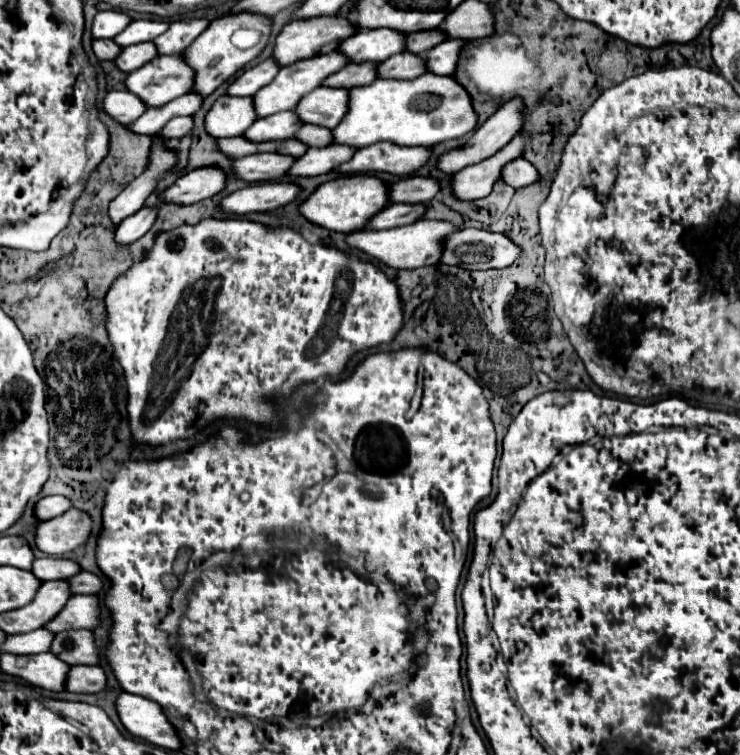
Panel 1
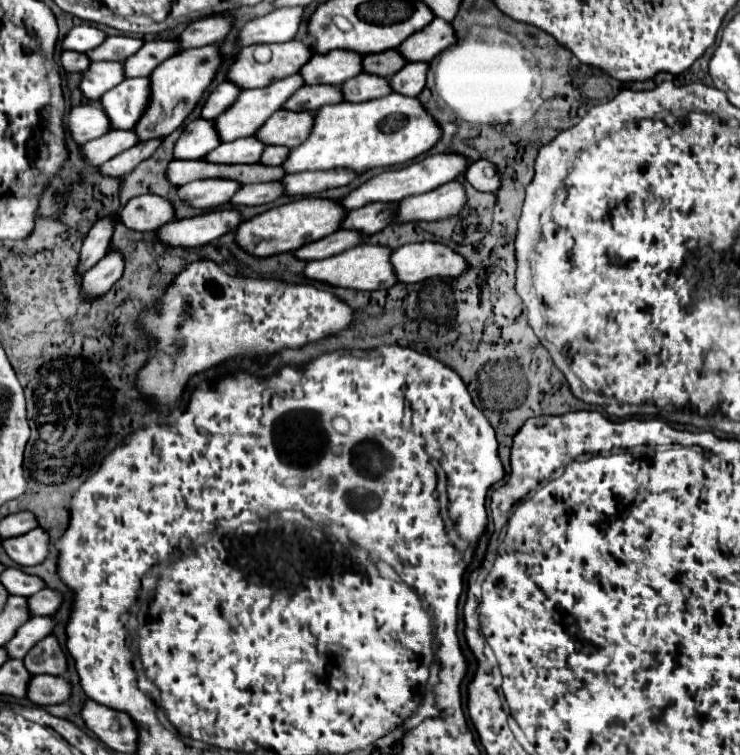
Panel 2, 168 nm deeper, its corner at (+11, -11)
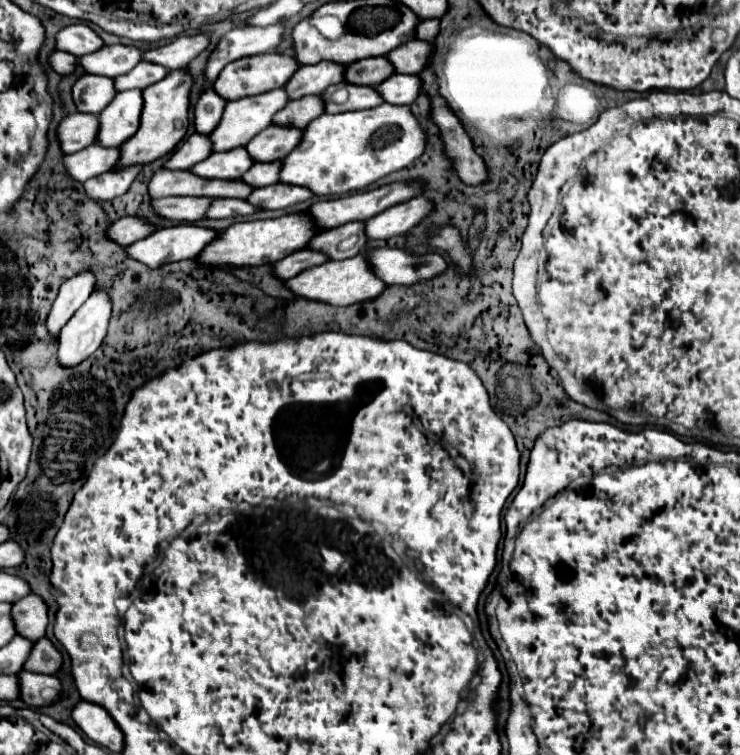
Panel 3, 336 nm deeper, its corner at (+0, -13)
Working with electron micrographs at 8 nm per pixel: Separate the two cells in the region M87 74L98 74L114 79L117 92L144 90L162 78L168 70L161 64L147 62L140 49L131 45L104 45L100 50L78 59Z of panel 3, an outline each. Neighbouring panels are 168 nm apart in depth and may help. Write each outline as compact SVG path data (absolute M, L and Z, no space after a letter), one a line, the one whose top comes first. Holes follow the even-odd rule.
M104 45L100 50L85 54L78 59L87 74L98 74L115 79L127 74L143 59L140 49L131 45Z
M142 59L130 72L117 76L114 83L117 92L131 89L144 90L145 87L165 78L168 72L161 64L147 62L147 60Z

